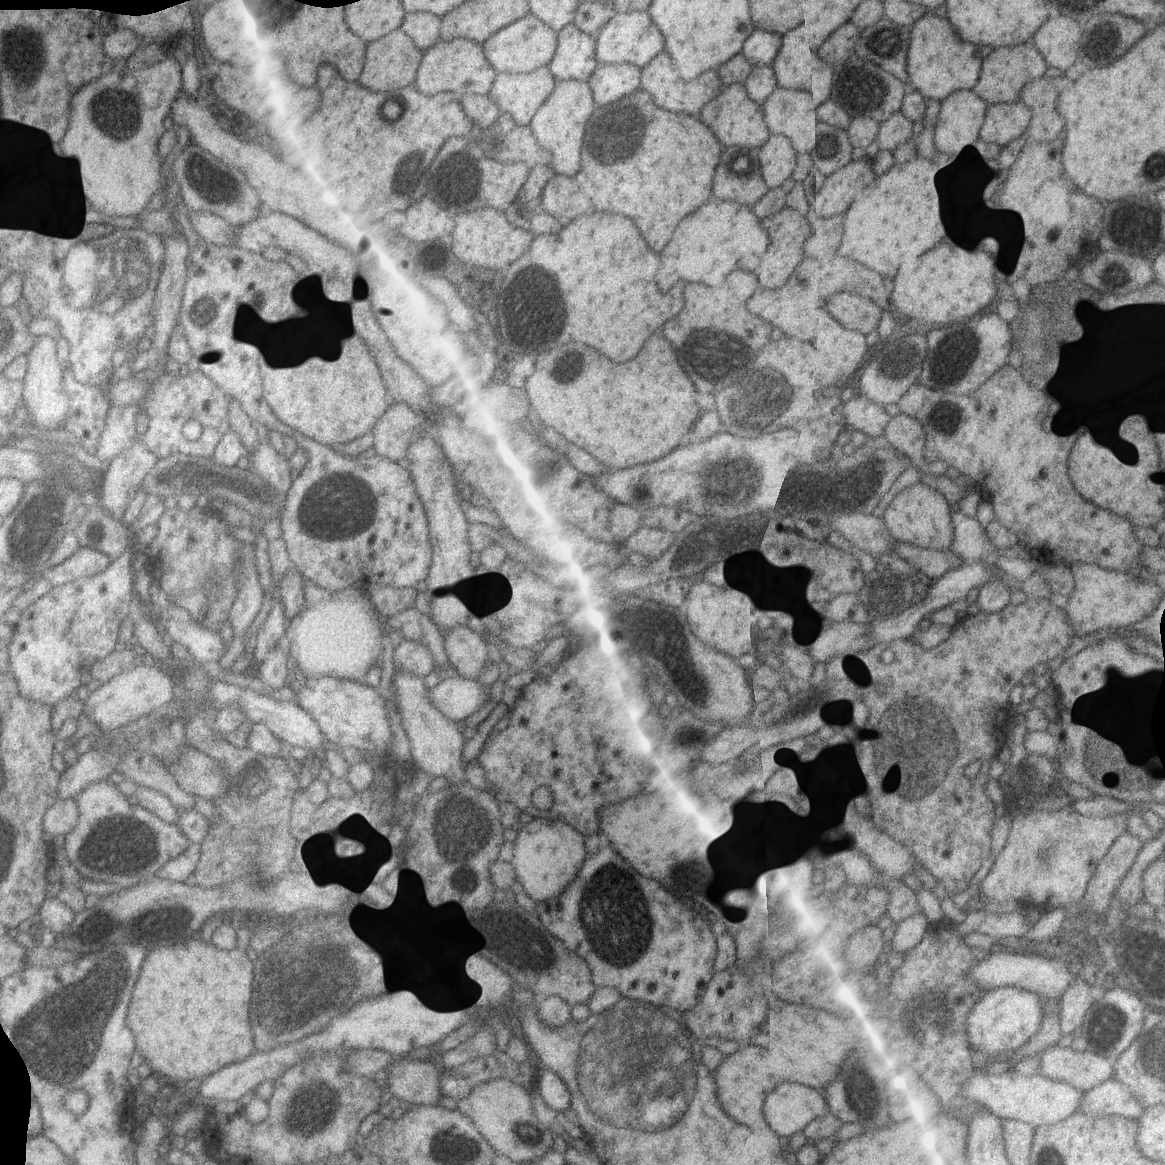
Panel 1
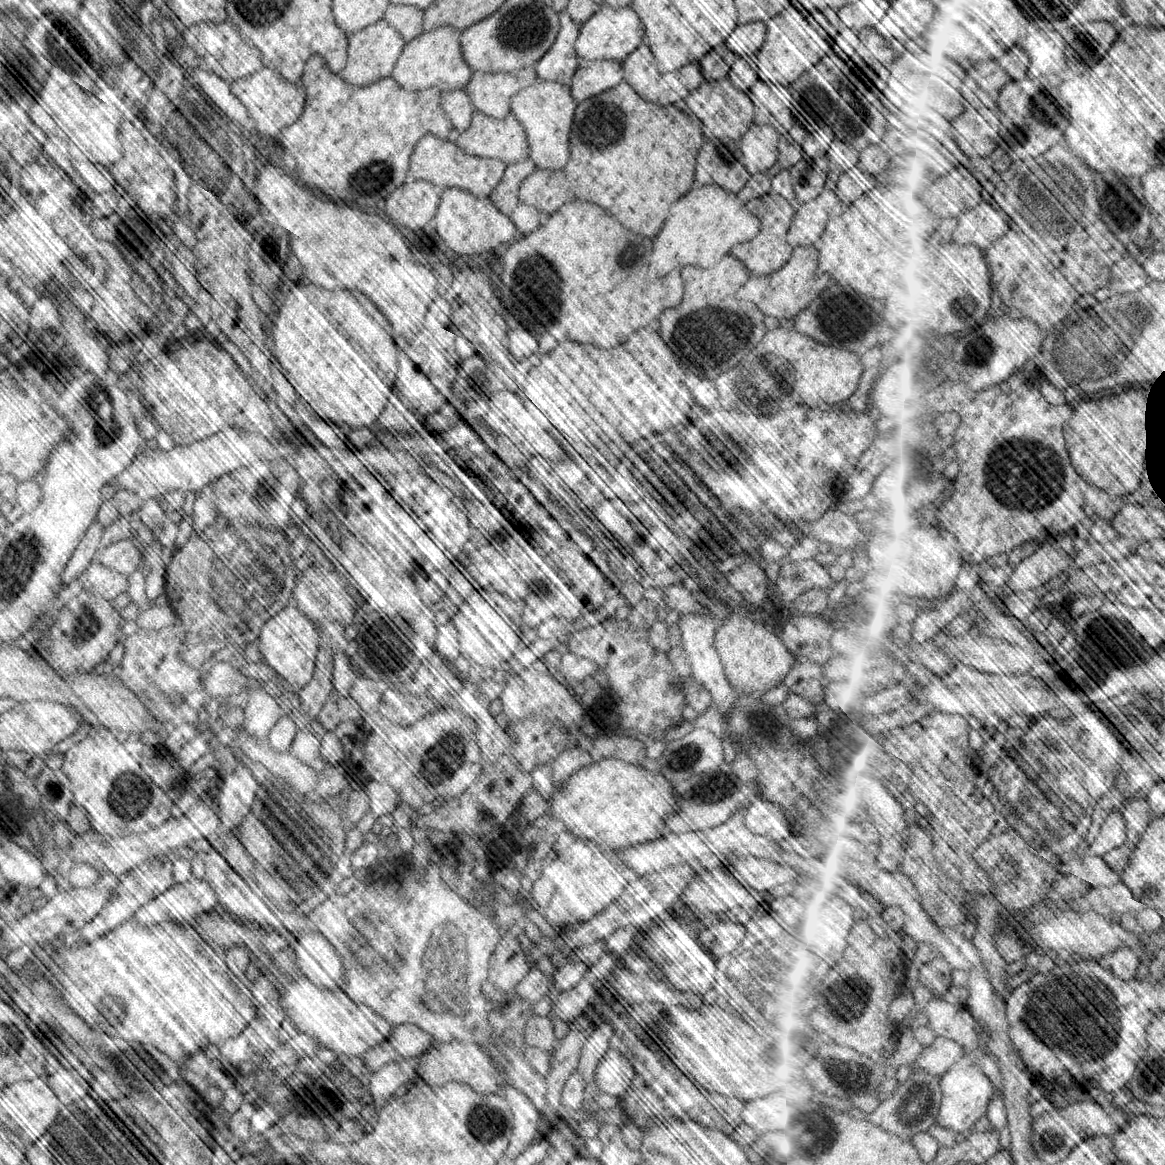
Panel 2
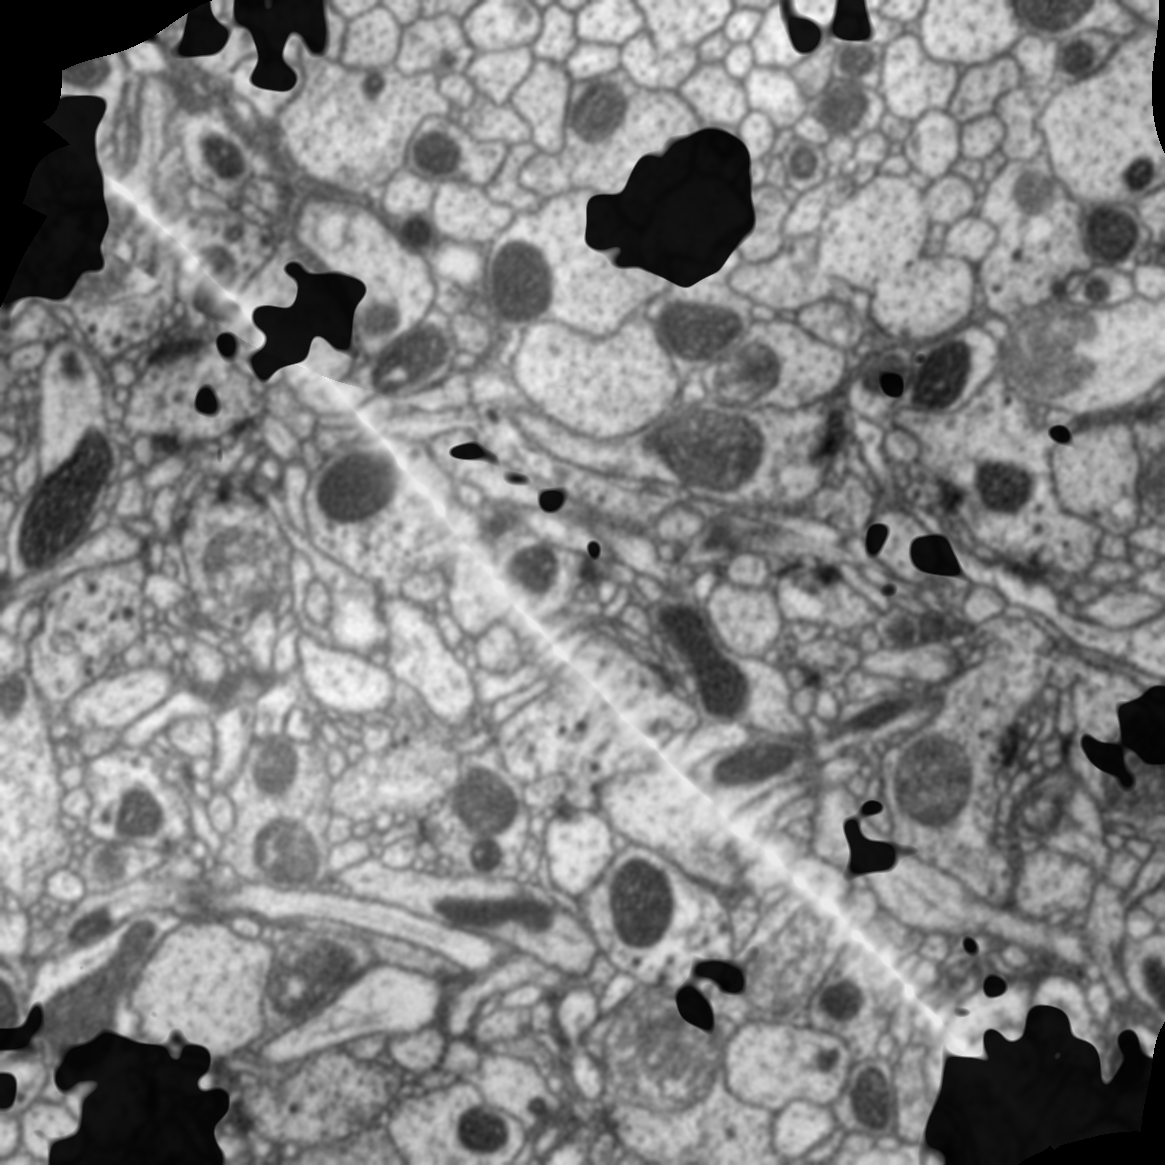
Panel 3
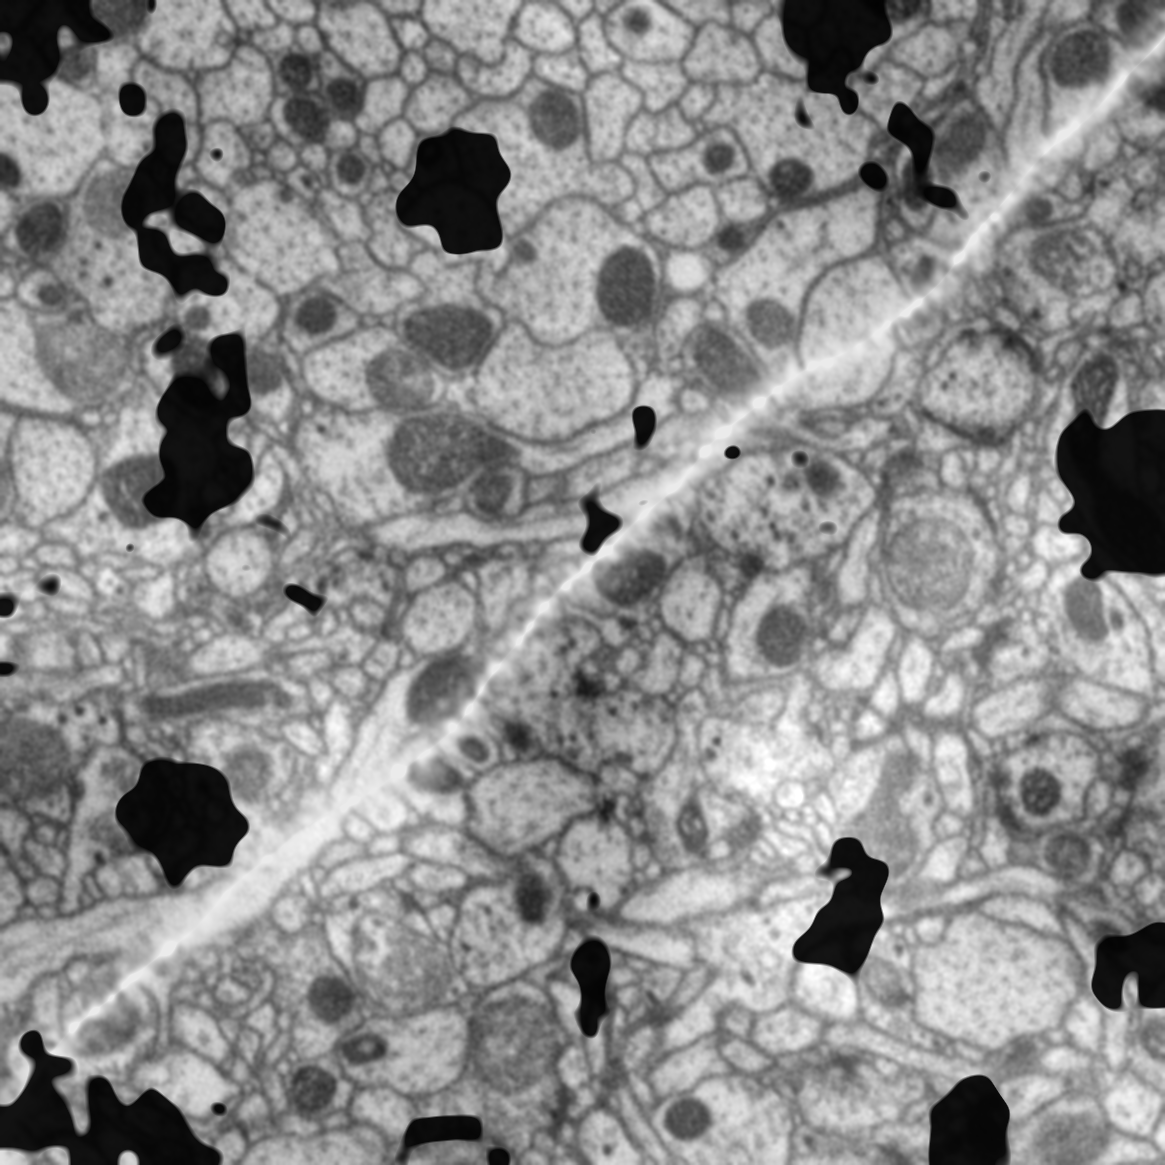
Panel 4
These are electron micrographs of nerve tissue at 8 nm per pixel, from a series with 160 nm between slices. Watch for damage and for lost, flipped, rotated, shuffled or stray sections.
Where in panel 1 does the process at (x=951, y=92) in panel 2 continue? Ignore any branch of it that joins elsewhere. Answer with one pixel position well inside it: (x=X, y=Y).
(x=938, y=63)

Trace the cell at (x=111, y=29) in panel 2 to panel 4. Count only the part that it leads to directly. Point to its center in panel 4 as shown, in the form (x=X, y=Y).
(x=1026, y=135)

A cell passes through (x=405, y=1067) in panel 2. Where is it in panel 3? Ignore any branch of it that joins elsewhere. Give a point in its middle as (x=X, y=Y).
(x=461, y=1057)

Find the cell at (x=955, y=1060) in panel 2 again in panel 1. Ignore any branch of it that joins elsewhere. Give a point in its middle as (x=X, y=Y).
(x=1045, y=978)

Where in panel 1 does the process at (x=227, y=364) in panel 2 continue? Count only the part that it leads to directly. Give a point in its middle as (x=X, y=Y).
(x=172, y=400)

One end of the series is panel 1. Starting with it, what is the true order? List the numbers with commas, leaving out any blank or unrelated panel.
1, 3, 4, 2

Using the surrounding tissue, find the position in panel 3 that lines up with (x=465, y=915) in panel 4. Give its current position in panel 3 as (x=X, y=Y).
(x=714, y=922)

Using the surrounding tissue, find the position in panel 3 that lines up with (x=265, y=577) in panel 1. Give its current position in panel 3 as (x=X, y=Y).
(x=284, y=561)

